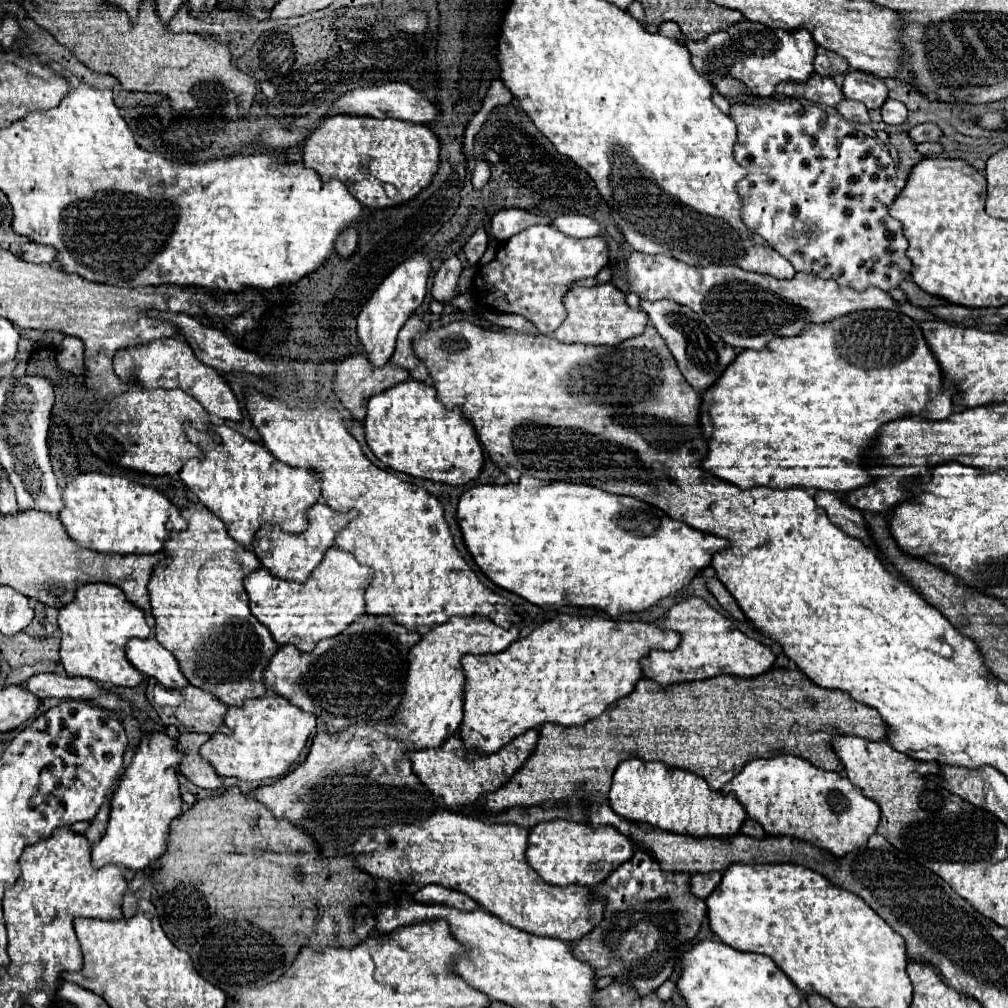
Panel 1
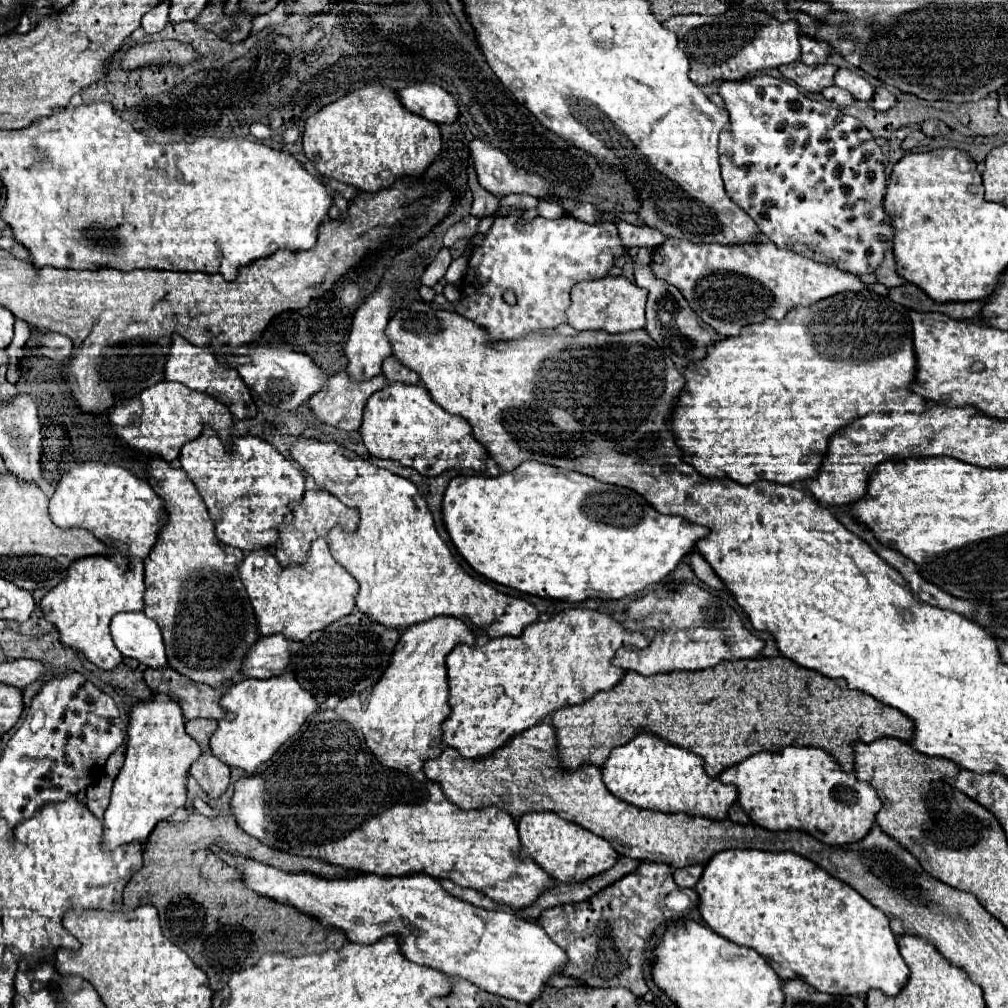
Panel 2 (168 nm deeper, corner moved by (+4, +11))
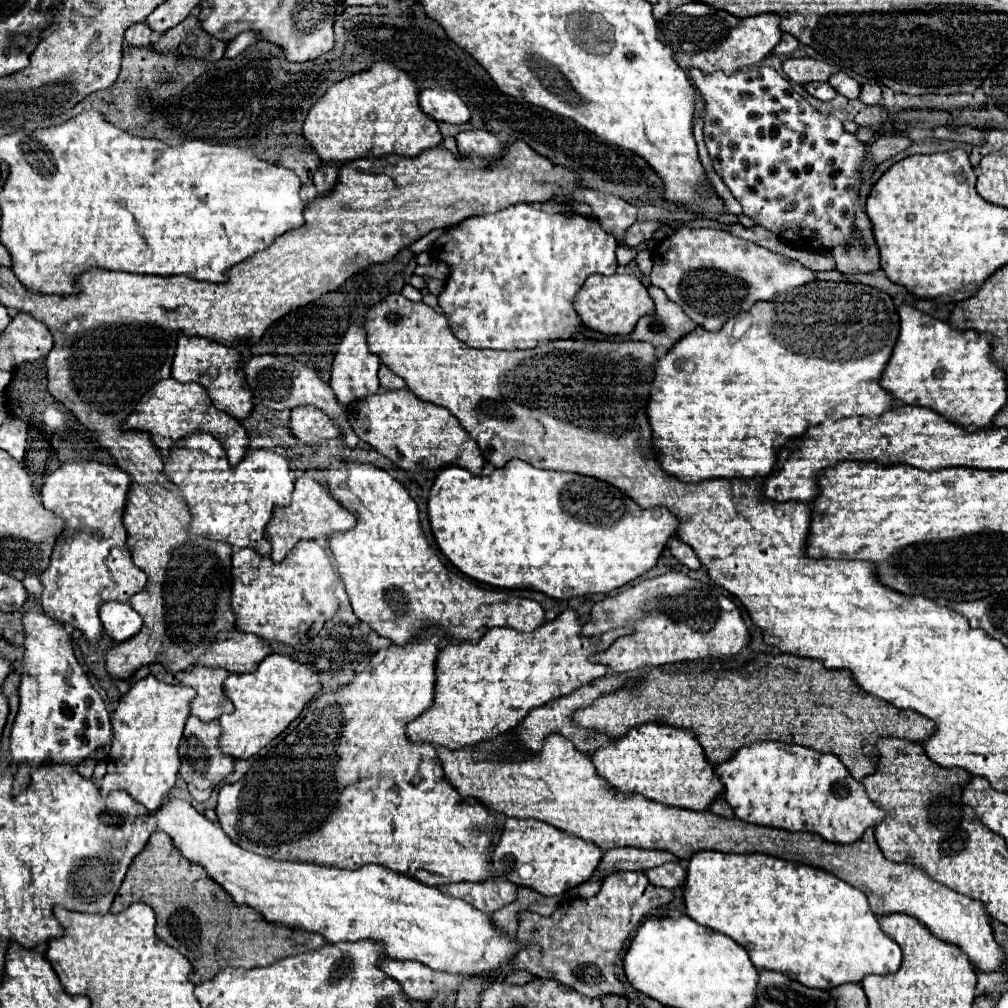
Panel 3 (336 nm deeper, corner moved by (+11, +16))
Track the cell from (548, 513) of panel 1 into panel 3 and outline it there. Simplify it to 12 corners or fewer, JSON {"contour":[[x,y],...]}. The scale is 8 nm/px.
{"contour":[[517,458],[429,492],[441,552],[567,600],[657,564],[679,528]]}

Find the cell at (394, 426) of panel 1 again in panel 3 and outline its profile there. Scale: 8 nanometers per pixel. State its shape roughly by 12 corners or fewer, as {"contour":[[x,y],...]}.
{"contour":[[379,388],[345,412],[403,470],[481,474],[477,442],[447,408]]}

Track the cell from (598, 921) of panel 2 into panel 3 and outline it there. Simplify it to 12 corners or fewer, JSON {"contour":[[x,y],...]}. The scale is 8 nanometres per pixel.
{"contour":[[615,872],[551,916],[521,912],[515,970],[625,996],[615,962],[673,890]]}

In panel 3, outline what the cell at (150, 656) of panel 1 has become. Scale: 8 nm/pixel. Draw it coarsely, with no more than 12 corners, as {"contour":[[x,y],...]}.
{"contour":[[107,602],[99,618],[117,644],[133,638],[141,616],[129,602]]}

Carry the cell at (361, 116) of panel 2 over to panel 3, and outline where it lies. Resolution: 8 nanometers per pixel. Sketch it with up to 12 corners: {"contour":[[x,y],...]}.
{"contour":[[387,62],[333,84],[303,136],[325,164],[439,146]]}

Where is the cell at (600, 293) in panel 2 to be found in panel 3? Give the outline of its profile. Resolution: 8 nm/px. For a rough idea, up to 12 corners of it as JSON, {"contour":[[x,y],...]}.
{"contour":[[593,274],[573,308],[587,328],[627,336],[653,310],[631,274]]}

